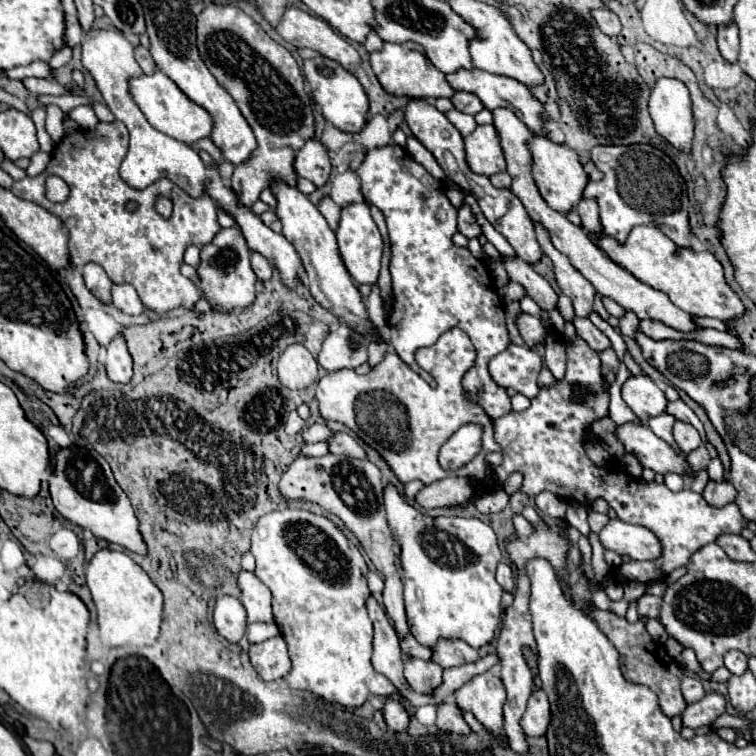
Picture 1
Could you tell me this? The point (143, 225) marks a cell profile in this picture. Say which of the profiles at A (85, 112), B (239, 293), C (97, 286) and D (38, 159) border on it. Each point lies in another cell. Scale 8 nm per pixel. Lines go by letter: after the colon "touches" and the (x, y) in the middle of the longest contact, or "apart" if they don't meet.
A: touches (90, 128)
B: touches (212, 239)
C: touches (102, 270)
D: touches (43, 170)

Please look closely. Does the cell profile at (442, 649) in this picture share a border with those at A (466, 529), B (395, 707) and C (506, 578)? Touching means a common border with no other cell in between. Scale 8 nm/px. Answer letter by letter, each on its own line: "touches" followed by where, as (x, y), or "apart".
A: touches (453, 638)
B: apart
C: apart

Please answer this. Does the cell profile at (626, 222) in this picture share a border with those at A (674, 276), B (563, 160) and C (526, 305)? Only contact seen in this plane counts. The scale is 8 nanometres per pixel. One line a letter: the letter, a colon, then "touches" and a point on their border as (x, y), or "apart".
A: touches (632, 229)
B: touches (582, 189)
C: apart

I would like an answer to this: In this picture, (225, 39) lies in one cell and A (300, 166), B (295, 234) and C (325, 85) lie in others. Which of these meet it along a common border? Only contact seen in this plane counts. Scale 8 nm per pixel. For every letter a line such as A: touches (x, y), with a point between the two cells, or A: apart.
A: touches (294, 155)
B: touches (284, 180)
C: touches (306, 86)

